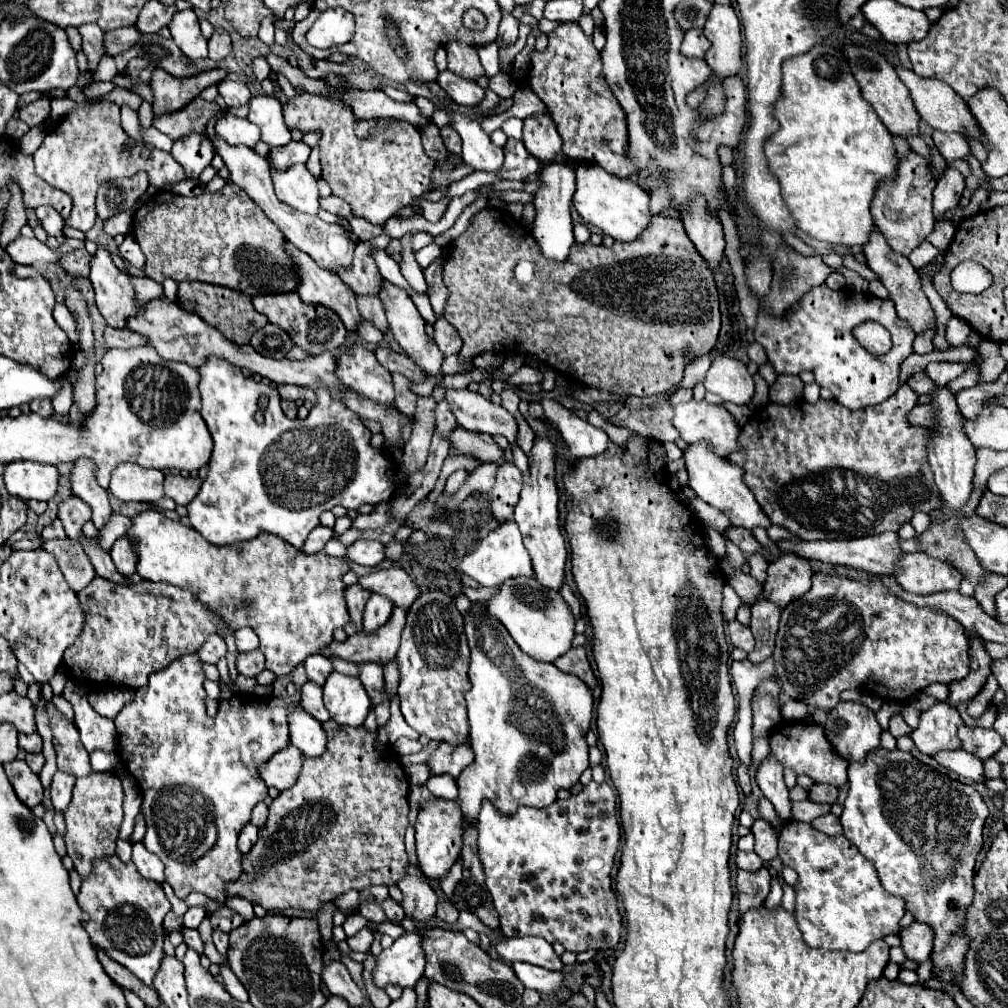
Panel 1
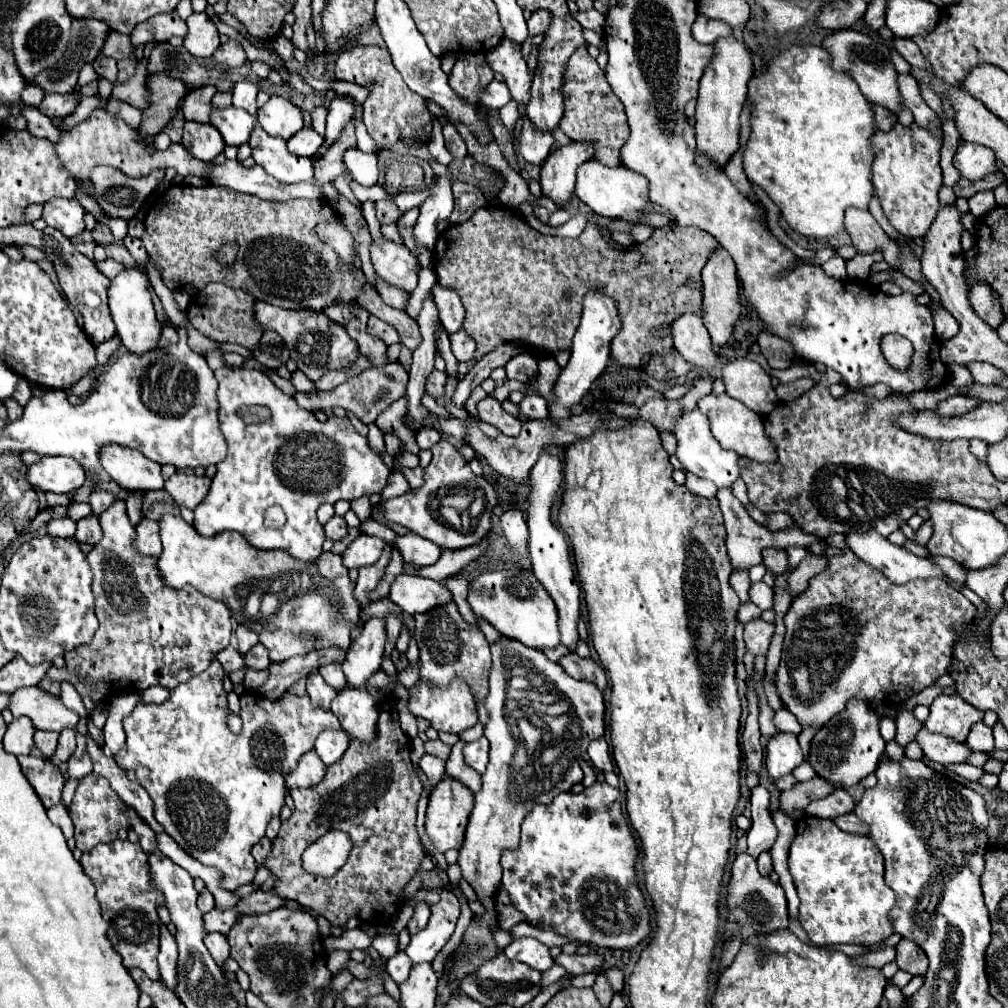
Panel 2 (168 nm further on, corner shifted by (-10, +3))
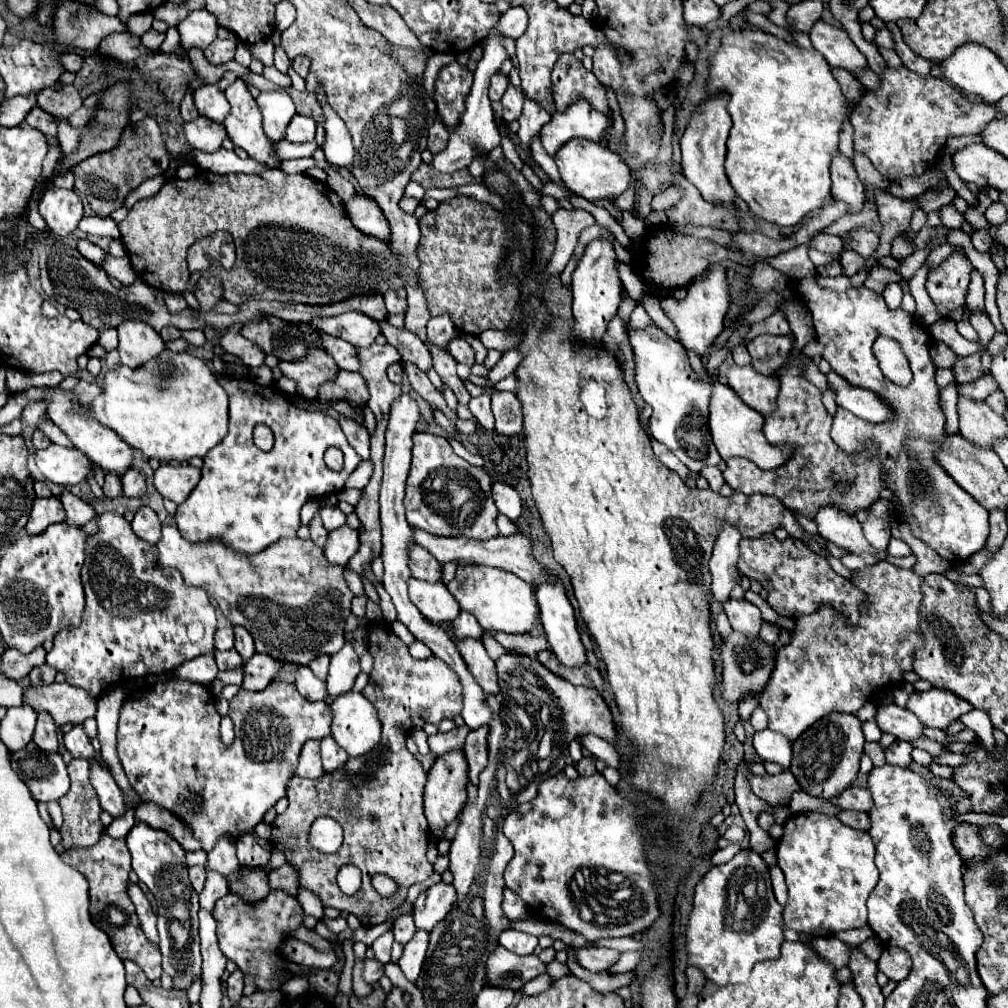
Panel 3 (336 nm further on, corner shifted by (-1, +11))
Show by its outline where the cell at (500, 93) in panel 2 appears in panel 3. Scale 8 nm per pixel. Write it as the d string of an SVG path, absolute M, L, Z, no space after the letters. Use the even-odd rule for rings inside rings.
M497 72L497 74L491 78L489 98L491 98L491 100L501 100L501 96L503 96L505 90L507 90L507 84L509 84L509 78L503 76L501 72Z

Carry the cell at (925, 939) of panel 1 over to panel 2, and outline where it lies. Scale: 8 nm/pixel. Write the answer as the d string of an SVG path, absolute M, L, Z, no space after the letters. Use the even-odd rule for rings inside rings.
M900 940L896 946L896 964L900 970L912 976L924 976L928 970L928 958L910 940Z

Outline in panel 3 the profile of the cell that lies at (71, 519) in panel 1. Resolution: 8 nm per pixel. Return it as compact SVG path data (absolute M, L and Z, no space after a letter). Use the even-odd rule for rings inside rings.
M109 472L109 474L105 476L103 494L105 494L107 498L117 498L117 496L123 494L123 490L121 490L121 476L119 476L119 474L111 474L111 472Z

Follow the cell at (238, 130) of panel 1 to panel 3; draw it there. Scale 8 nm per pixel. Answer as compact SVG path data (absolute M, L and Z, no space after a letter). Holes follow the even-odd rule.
M205 84L193 92L195 106L199 114L203 114L209 120L215 120L217 124L223 124L227 112L231 112L229 102L221 90L217 90L215 84Z

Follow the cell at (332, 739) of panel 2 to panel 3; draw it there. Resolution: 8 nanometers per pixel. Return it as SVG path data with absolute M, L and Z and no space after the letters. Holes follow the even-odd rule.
M327 736L321 740L321 760L323 760L323 768L325 772L333 772L337 768L341 768L347 762L347 752L343 748L339 748L339 744L333 740L333 736Z

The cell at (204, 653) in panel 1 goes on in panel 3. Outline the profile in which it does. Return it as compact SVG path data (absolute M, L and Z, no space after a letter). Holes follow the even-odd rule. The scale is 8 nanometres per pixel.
M231 648L231 650L225 650L225 652L217 650L217 652L215 652L215 660L217 660L217 666L219 666L219 670L237 668L237 666L241 666L241 664L243 664L243 660L241 660L241 656L239 656L239 652L237 652L235 648Z

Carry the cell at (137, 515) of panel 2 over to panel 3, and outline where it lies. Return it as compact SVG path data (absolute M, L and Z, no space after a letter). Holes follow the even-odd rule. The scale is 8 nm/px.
M135 468L125 472L121 476L121 482L123 482L123 496L141 498L145 494L145 478Z

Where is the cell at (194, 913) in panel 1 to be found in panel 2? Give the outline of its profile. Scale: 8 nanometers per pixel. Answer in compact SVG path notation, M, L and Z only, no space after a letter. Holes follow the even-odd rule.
M206 888L198 894L198 908L200 908L204 914L214 908L214 896L212 896Z

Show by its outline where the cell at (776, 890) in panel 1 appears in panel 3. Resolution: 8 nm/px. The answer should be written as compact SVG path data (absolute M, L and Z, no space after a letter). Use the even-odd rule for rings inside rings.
M753 850L739 852L733 860L721 866L713 866L703 880L695 888L695 906L689 918L687 928L687 950L689 950L689 962L699 966L709 980L713 980L719 986L725 986L729 982L733 984L745 984L749 980L749 974L753 966L761 960L773 960L779 956L781 944L783 944L783 918L781 918L781 906L777 904L769 880L769 868L761 860L759 854ZM755 882L755 896L749 902L747 896L743 896L743 886Z

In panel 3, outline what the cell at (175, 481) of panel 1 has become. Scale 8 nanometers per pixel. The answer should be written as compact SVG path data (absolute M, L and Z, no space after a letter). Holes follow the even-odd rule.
M161 464L155 470L155 488L157 488L157 492L163 498L173 500L175 504L181 504L199 480L201 480L201 470L197 470L193 466Z

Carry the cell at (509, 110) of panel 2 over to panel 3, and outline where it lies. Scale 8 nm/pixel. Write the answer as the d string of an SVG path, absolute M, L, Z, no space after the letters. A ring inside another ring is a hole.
M501 126L501 148L503 148L503 154L505 154L505 158L507 158L507 160L511 160L511 162L515 164L515 168L517 168L517 170L521 170L523 162L521 162L521 158L519 158L519 154L517 154L517 150L515 150L515 144L513 144L513 140L509 138L507 126Z

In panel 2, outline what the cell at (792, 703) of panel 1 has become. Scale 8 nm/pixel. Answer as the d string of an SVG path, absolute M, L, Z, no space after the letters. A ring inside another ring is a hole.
M786 708L776 710L772 722L774 722L774 726L776 726L778 732L792 732L792 734L800 734L800 724L796 722L796 718L794 718Z

